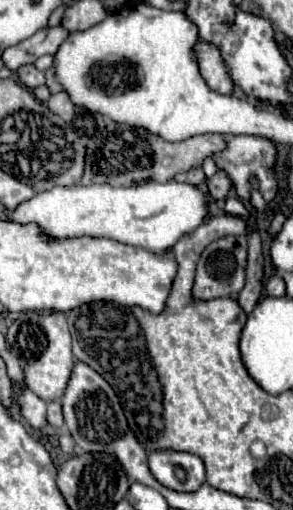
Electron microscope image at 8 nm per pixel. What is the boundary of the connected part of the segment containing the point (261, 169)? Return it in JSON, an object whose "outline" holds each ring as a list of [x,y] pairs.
{"outline":[[[234,135],[228,143],[226,143],[226,149],[216,153],[214,157],[214,163],[224,169],[228,173],[228,177],[232,179],[232,183],[236,185],[236,193],[240,199],[248,199],[250,197],[250,183],[248,183],[248,177],[254,173],[258,179],[260,179],[260,191],[262,191],[262,197],[266,201],[272,201],[272,197],[276,195],[276,179],[272,175],[272,167],[274,167],[274,161],[276,161],[276,149],[272,145],[272,141],[264,139],[264,137],[254,137],[254,135]]]}

